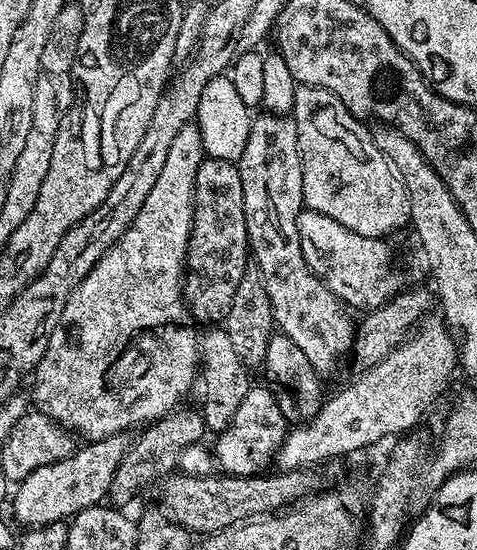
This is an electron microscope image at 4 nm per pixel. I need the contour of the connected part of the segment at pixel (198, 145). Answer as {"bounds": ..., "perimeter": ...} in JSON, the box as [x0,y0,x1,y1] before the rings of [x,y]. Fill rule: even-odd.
{"bounds":[32,124,207,442],"perimeter":[[[194,124],[180,128],[180,132],[176,132],[176,136],[172,136],[172,145],[168,147],[168,160],[164,160],[164,168],[160,168],[160,176],[156,176],[156,184],[152,184],[152,192],[148,192],[148,197],[145,198],[144,204],[140,207],[140,212],[136,212],[136,220],[132,220],[132,224],[124,232],[124,236],[117,238],[113,244],[110,245],[104,252],[104,256],[100,256],[100,260],[94,265],[92,270],[88,272],[88,276],[84,276],[84,280],[80,280],[80,284],[72,292],[72,296],[68,296],[68,304],[64,304],[64,312],[60,312],[60,320],[56,324],[56,328],[52,332],[52,336],[48,340],[48,348],[44,352],[44,356],[38,362],[36,369],[33,371],[32,379],[34,378],[34,398],[32,394],[33,405],[42,413],[48,415],[54,422],[59,422],[63,428],[73,432],[79,439],[89,440],[90,442],[99,442],[105,438],[113,438],[115,436],[125,435],[126,429],[129,426],[141,427],[143,424],[149,424],[151,422],[157,422],[160,418],[165,418],[167,414],[171,413],[179,405],[178,401],[185,396],[186,393],[191,393],[192,387],[196,382],[196,375],[200,369],[200,359],[198,356],[198,340],[200,337],[199,331],[193,330],[192,319],[190,317],[190,309],[186,306],[186,300],[182,297],[182,283],[184,281],[184,267],[186,264],[186,249],[190,243],[190,230],[194,226],[194,181],[196,180],[196,172],[200,168],[202,159],[207,157],[205,145],[201,140],[201,133],[198,127]]]}

